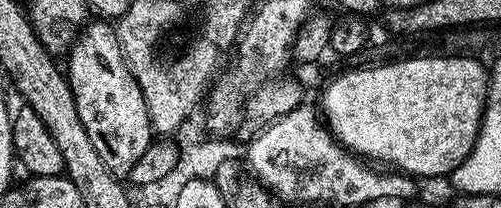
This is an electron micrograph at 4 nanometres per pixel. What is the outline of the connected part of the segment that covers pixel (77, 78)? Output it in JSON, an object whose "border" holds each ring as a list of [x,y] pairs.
{"border":[[[90,21],[76,35],[68,51],[69,90],[73,94],[79,120],[83,128],[87,128],[87,136],[91,136],[91,144],[95,144],[95,152],[99,152],[99,160],[107,164],[112,174],[129,176],[155,142],[153,121],[149,119],[143,92],[121,51],[116,29],[108,21],[97,21],[101,22]]]}

